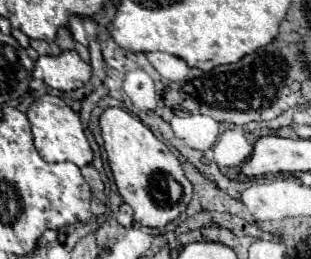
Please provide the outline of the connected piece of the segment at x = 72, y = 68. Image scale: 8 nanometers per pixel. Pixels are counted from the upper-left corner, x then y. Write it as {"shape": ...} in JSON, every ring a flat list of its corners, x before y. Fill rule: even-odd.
{"shape":[[64,51,58,57,40,57,32,71,34,79,42,79,46,85,50,85,52,89,58,89,58,91,74,91,74,89,82,87,90,79,90,75,92,75,92,67,88,63,84,63,76,51]]}

